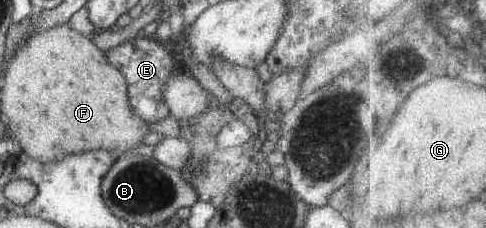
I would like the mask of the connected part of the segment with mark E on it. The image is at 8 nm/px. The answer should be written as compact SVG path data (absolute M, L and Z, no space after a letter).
M140 34L132 41L126 41L114 49L110 49L106 52L106 59L116 66L126 79L128 101L133 113L136 113L140 119L148 124L156 123L156 121L168 117L169 109L164 101L162 89L164 89L172 69L177 69L179 66L174 63L174 57L166 51L162 42L153 36L145 37Z

